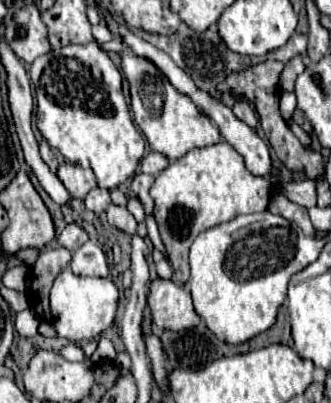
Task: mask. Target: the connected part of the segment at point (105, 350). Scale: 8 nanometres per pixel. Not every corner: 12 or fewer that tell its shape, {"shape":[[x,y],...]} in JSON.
{"shape":[[106,337],[98,341],[98,349],[90,357],[98,361],[114,361],[114,343]]}

